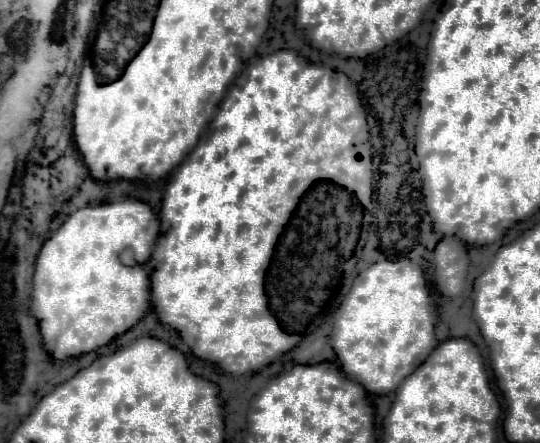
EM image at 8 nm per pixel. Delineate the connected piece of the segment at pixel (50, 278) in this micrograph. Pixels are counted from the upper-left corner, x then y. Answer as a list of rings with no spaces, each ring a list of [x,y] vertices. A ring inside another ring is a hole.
[[[119,200],[111,204],[85,206],[73,212],[65,224],[43,244],[33,276],[31,312],[39,318],[45,348],[57,360],[91,352],[111,338],[135,326],[149,308],[149,274],[145,270],[153,244],[159,236],[159,218],[147,202]]]

